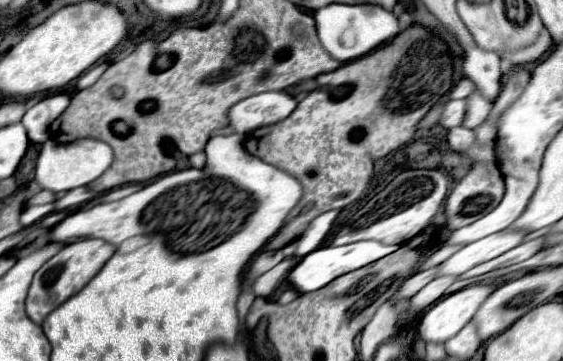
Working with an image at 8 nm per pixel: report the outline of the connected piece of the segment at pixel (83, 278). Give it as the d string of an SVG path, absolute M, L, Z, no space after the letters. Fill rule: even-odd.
M82 239L72 245L66 245L62 253L56 253L52 259L48 259L34 275L28 297L26 297L26 313L34 323L42 323L48 313L52 313L60 303L64 303L68 297L78 293L102 267L104 263L114 255L116 247L102 241L102 239Z

